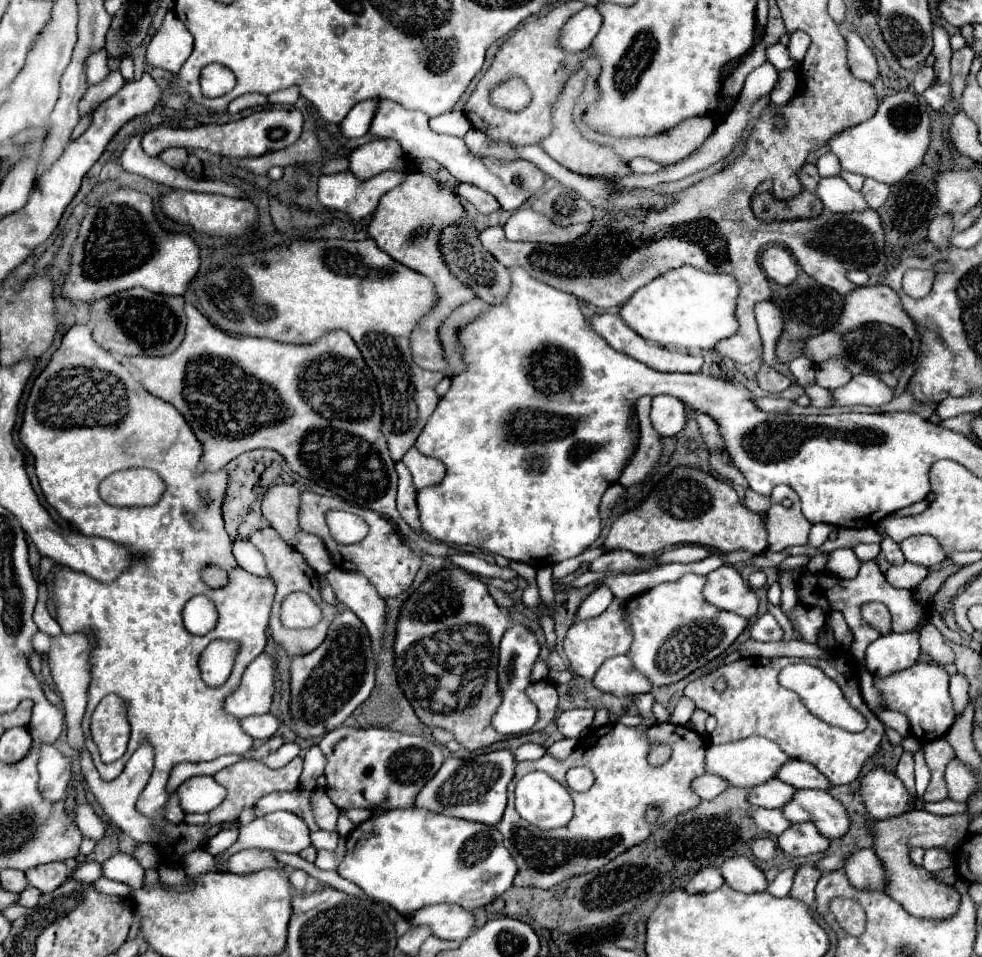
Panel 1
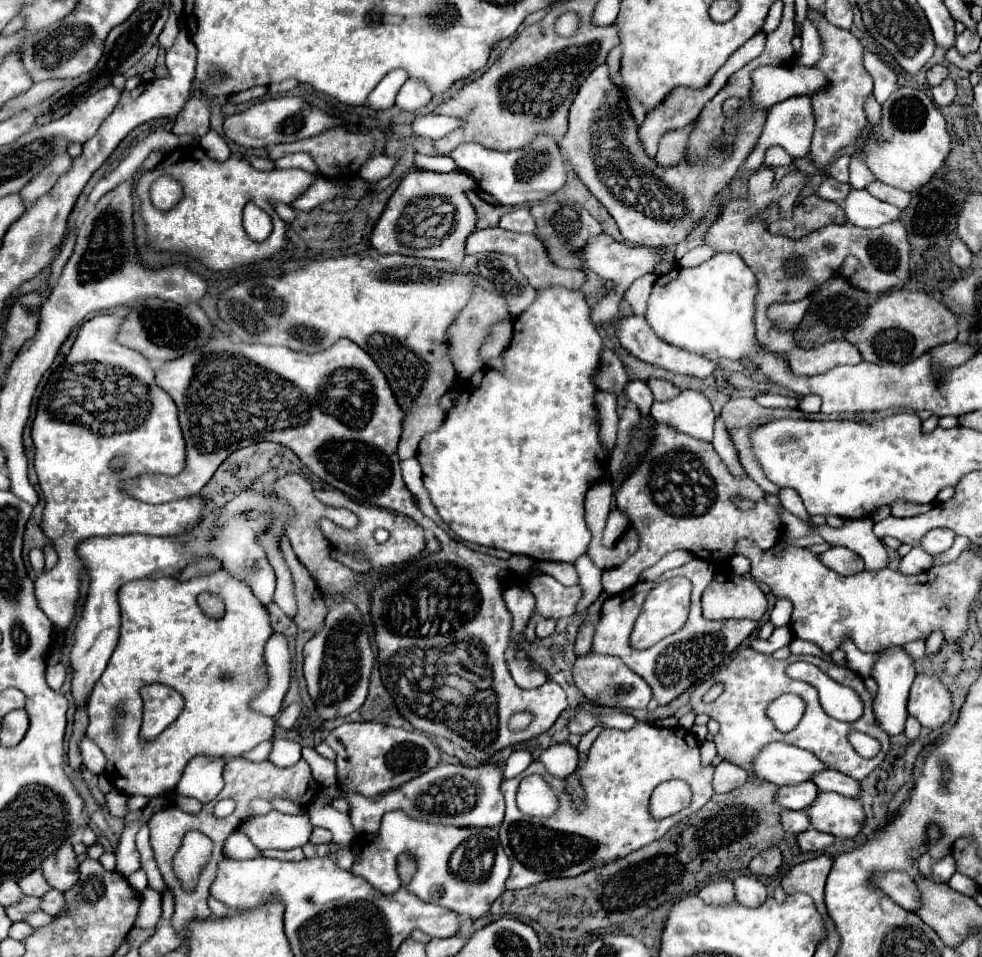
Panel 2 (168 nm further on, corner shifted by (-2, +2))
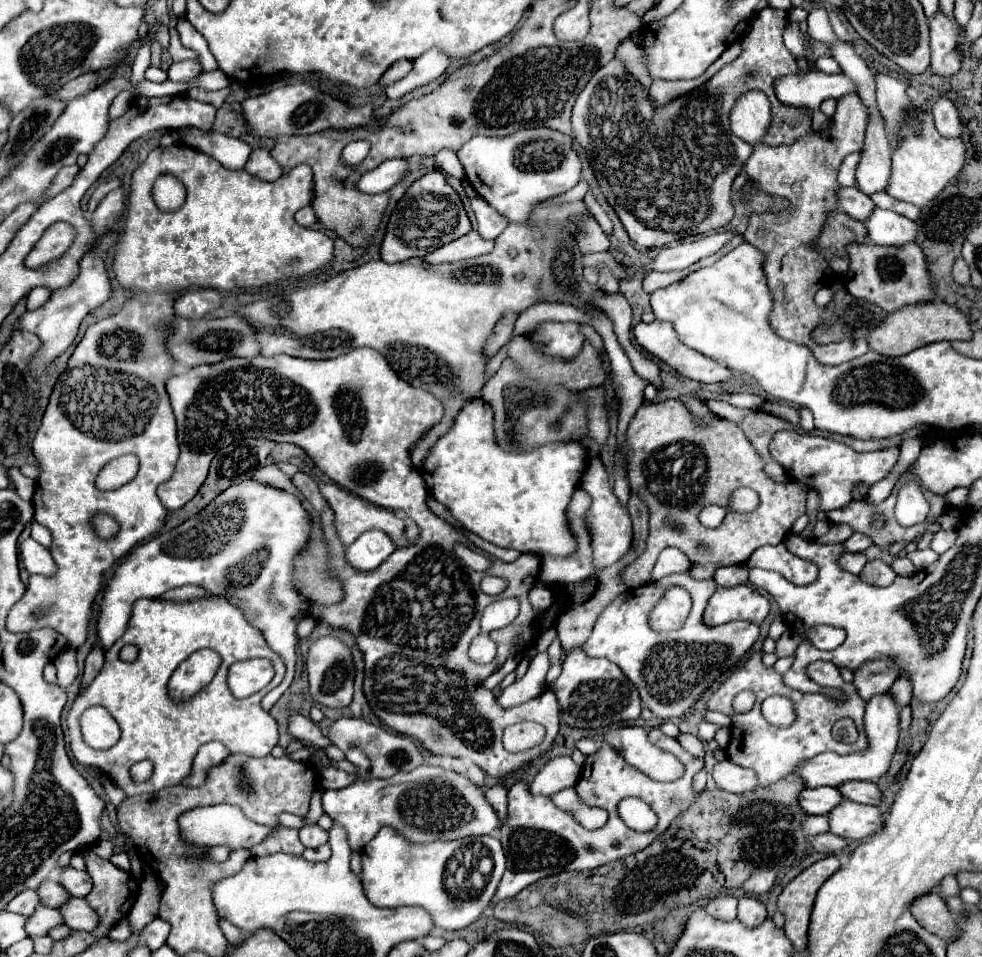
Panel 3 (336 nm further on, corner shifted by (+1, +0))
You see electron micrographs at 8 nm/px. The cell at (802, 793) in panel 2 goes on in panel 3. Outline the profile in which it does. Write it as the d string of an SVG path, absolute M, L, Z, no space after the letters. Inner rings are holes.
M812 788L812 790L802 790L798 794L800 806L802 810L806 810L806 814L828 814L836 804L840 804L844 798L836 788Z

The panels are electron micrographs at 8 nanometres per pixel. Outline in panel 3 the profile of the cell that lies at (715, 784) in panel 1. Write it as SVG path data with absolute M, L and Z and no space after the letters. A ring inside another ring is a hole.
M720 760L714 770L712 770L714 782L718 784L718 788L726 790L726 792L746 792L746 790L754 790L758 784L754 780L754 772L750 772L748 768L736 766L730 760Z

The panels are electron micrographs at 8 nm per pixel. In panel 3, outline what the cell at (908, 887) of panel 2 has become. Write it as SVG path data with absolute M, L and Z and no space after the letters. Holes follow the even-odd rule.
M930 892L930 894L916 898L910 904L910 912L928 932L932 932L940 938L950 940L952 936L958 934L958 924L950 916L946 902L936 892Z

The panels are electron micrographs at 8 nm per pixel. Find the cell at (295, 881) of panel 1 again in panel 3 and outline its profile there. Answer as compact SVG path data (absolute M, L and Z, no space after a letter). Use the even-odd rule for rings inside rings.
M278 828L274 832L274 836L268 836L262 844L250 848L250 852L254 856L268 856L268 854L276 854L276 852L284 852L284 854L292 854L292 856L302 856L304 846L298 840L298 830L292 828Z

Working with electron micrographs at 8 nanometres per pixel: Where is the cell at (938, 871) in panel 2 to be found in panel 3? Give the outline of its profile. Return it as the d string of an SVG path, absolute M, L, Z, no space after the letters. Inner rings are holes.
M946 876L942 882L940 882L940 896L958 896L960 892L960 886L956 882L954 876Z

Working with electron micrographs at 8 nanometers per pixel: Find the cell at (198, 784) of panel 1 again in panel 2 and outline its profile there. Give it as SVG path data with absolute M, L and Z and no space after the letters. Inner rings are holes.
M197 756L193 758L179 784L175 786L175 792L181 796L189 796L199 800L201 804L211 802L223 788L223 772L225 760L223 758L213 758L213 756Z

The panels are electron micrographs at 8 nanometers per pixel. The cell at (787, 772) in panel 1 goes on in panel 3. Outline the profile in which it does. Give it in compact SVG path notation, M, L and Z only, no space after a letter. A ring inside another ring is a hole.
M850 780L846 784L840 784L838 790L848 800L854 800L854 802L860 802L860 804L874 804L874 806L880 804L880 790L876 788L874 782Z

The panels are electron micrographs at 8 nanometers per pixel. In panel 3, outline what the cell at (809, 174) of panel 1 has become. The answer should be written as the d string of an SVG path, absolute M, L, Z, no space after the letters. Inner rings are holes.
M856 186L838 188L836 194L838 194L838 210L858 220L866 220L866 216L870 216L870 212L874 210L874 202Z

